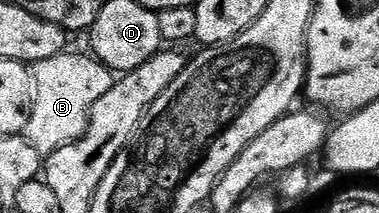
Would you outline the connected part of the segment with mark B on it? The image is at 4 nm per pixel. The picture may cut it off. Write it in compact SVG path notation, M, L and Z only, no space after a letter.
M65 52L50 60L42 60L31 67L35 98L26 137L32 147L47 156L58 148L78 140L88 130L88 117L98 100L110 92L113 71L97 62L95 57Z

